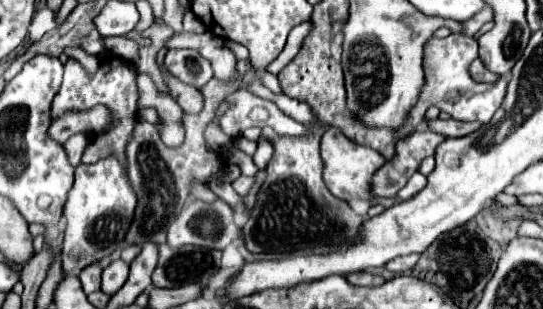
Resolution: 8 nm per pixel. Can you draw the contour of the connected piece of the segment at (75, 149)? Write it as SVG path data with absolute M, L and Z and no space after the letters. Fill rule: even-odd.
M86 130L86 132L80 132L80 134L76 134L76 136L72 136L70 140L64 142L64 150L66 150L66 156L68 156L70 166L76 168L76 166L80 164L80 158L82 158L84 146L86 146L86 142L88 142L90 136L92 136L92 132Z

